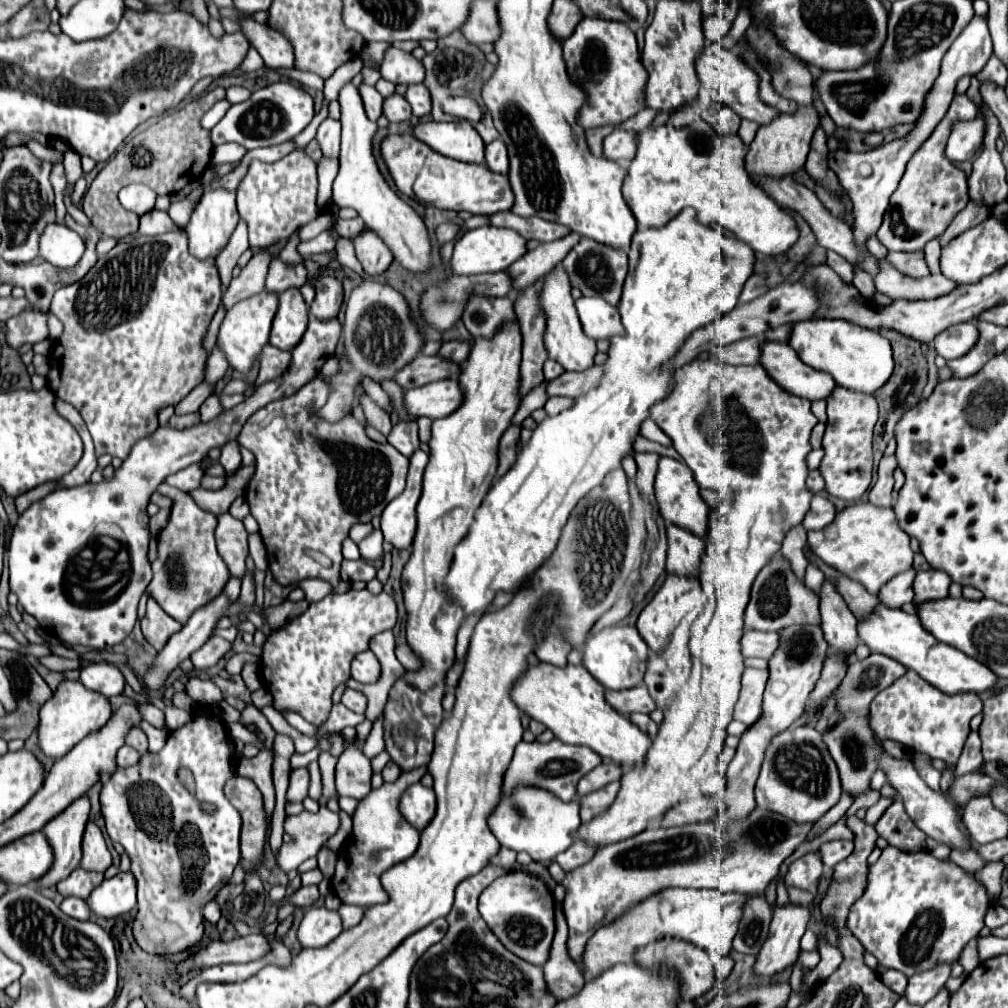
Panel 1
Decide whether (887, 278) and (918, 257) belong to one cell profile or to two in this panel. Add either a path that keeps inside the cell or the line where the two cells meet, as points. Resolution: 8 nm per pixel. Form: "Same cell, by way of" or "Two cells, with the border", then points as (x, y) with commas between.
Two cells, with the border (886, 259), (886, 261), (889, 262), (894, 269), (899, 270), (900, 273), (907, 274), (908, 277), (922, 278), (931, 275)

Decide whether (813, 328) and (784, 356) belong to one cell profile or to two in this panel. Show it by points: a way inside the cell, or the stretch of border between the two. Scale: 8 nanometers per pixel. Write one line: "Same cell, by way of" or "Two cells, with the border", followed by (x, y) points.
Two cells, with the border (789, 344), (806, 365), (809, 365), (812, 369), (829, 373), (829, 376), (832, 376), (836, 382), (836, 386)

